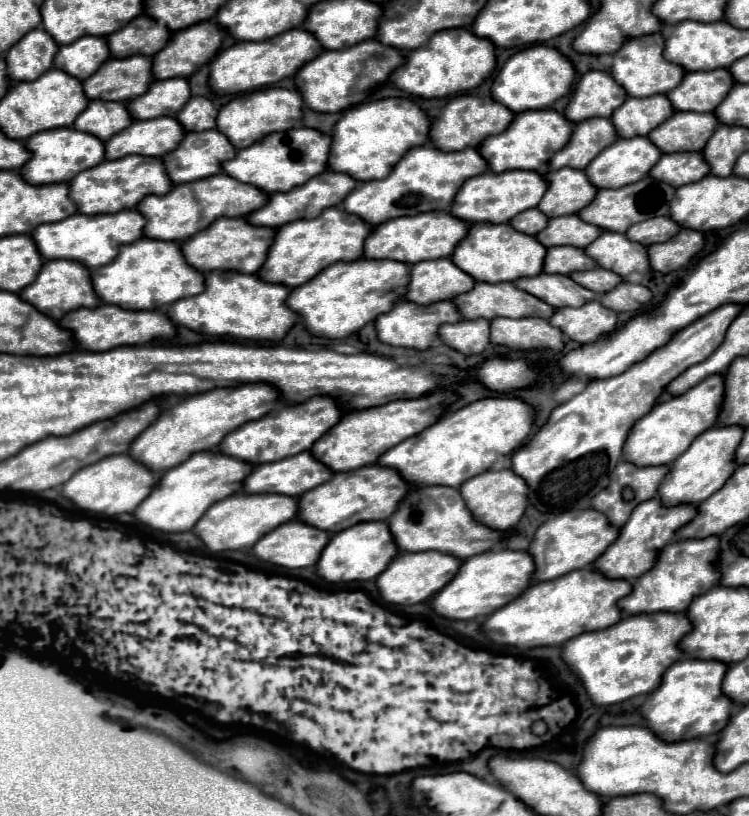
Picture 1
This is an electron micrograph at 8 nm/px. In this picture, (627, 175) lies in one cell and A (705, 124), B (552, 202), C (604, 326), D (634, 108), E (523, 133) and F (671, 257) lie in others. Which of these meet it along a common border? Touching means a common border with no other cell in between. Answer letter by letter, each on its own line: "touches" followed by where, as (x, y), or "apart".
A: touches (655, 144)
B: touches (590, 181)
C: apart
D: touches (634, 136)
E: apart
F: apart

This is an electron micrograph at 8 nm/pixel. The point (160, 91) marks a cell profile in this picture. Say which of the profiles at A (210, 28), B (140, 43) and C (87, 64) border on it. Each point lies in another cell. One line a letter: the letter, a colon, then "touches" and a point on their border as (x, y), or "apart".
A: touches (171, 78)
B: apart
C: apart

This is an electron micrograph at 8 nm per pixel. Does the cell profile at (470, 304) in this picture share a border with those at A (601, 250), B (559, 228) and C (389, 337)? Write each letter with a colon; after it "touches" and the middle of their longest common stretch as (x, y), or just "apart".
A: apart
B: apart
C: touches (458, 309)

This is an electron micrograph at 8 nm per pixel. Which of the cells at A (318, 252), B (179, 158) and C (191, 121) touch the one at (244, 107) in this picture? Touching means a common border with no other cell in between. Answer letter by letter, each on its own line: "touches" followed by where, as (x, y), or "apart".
A: apart
B: touches (227, 137)
C: touches (216, 118)

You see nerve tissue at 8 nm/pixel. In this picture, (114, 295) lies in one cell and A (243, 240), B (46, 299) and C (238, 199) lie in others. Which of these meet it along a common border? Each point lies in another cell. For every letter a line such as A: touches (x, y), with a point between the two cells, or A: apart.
A: touches (188, 262)
B: touches (94, 288)
C: touches (162, 239)

